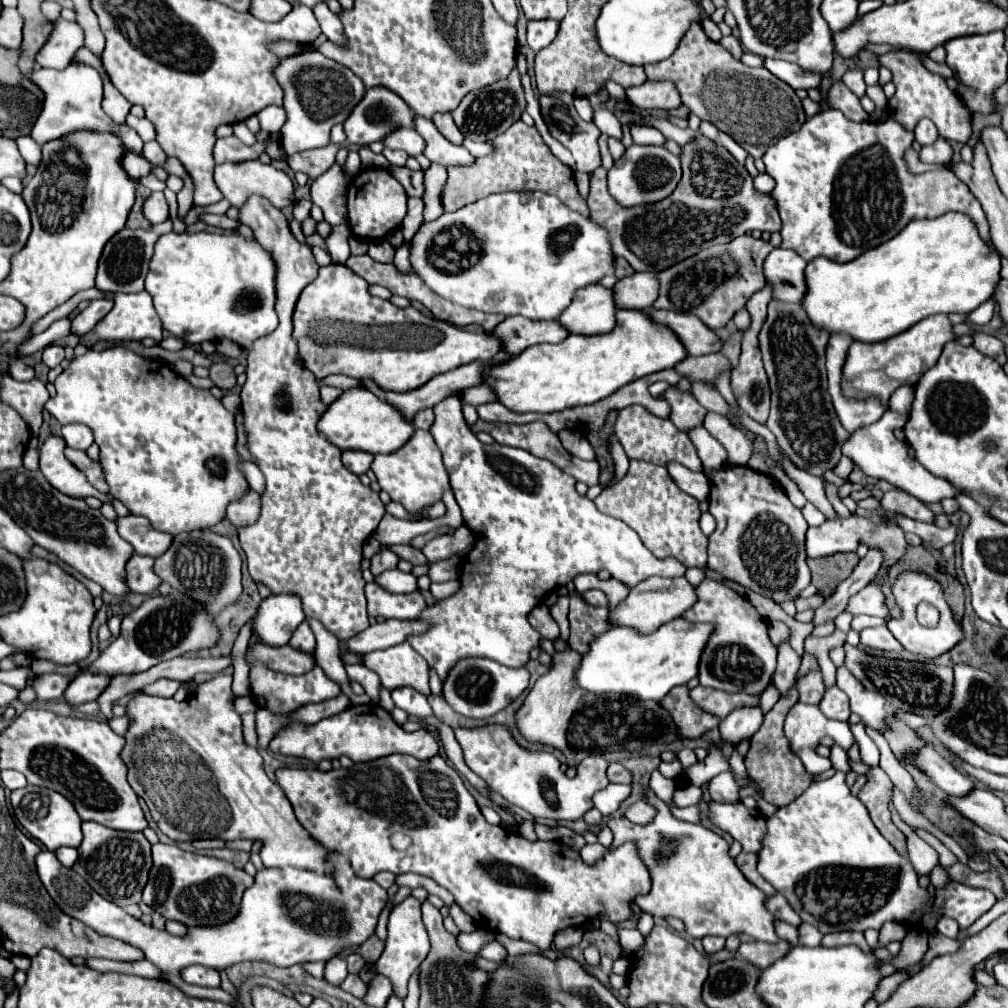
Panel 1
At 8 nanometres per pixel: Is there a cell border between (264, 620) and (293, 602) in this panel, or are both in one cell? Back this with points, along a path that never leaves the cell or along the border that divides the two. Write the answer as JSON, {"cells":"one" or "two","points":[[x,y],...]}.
{"cells":"one","points":[[276,613]]}

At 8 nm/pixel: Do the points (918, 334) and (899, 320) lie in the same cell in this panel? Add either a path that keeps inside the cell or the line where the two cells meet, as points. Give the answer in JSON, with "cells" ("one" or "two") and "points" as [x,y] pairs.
{"cells":"two","points":[[854,342],[877,344],[879,341],[889,340],[889,337],[904,333],[909,327],[916,325],[919,321],[938,314]]}

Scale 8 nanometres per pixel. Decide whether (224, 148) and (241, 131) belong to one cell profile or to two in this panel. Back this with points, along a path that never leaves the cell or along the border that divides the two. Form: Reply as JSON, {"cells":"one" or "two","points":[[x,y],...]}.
{"cells":"two","points":[[234,136],[237,137],[240,141],[242,141],[244,145],[248,145],[248,147],[251,147],[251,145],[254,145],[257,142]]}

